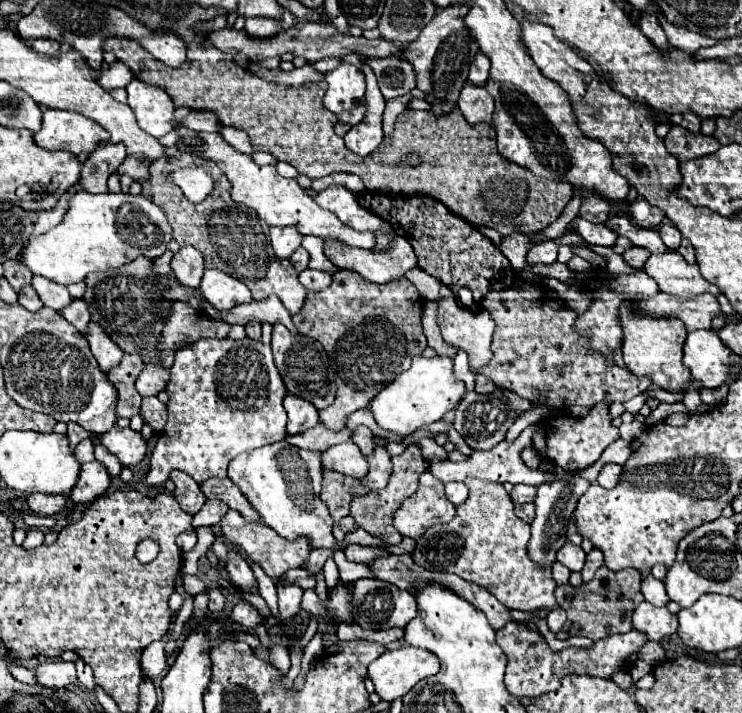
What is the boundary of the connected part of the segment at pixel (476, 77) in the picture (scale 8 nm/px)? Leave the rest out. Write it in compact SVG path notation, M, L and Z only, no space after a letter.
M477 52L473 64L471 64L471 70L469 70L469 82L475 84L475 86L481 86L487 82L487 76L489 76L489 58L483 54L483 52Z

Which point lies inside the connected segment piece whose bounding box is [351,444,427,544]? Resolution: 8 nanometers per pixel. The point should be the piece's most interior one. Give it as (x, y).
(374, 512)

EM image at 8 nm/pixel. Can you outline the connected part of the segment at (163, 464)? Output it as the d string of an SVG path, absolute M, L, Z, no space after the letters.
M201 338L175 354L167 386L167 424L151 456L151 470L143 478L147 486L159 486L173 468L183 470L195 482L227 476L229 462L247 450L255 450L287 436L283 410L285 384L273 364L271 346L261 340L207 340Z

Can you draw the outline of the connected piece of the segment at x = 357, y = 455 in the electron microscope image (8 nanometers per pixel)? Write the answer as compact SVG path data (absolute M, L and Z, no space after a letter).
M343 442L343 444L331 446L329 450L325 450L323 468L337 470L337 472L357 478L357 480L365 478L369 472L367 456L363 456L361 450L357 448L357 444L353 444L353 442Z

